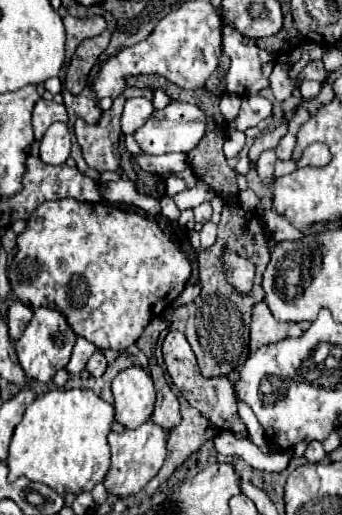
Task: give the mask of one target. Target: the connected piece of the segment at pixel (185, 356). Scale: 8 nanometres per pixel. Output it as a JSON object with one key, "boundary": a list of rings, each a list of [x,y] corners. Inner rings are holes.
{"boundary":[[[170,330],[163,342],[163,360],[165,366],[173,378],[173,384],[179,388],[179,392],[183,394],[183,398],[195,406],[217,430],[231,430],[231,432],[241,432],[243,436],[247,436],[247,428],[243,424],[243,420],[237,414],[237,406],[235,406],[235,390],[233,384],[229,380],[229,376],[217,376],[217,378],[203,378],[197,362],[195,362],[195,354],[186,340],[184,334],[176,330]]]}

